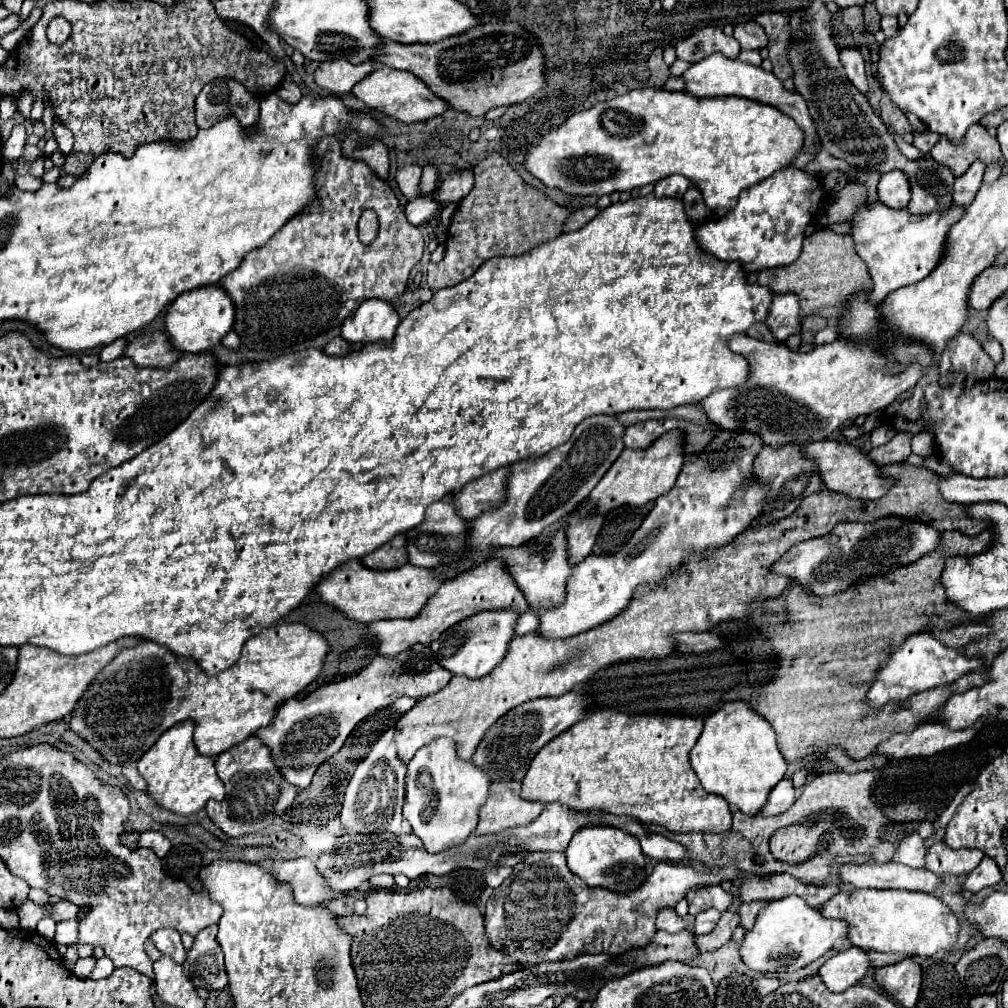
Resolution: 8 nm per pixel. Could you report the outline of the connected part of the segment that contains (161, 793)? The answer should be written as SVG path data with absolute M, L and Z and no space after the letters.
M183 721L171 727L159 737L159 741L151 747L151 751L147 751L137 761L137 769L147 783L149 797L161 797L157 799L157 805L179 815L191 815L201 811L209 799L215 801L225 799L225 787L215 773L213 759L201 755L195 749L193 729L195 729L193 721Z

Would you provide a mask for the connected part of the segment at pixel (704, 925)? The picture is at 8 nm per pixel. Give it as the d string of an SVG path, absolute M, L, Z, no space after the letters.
M703 911L699 913L695 919L693 919L693 933L699 935L699 933L709 933L715 923L719 919L719 913L717 911Z

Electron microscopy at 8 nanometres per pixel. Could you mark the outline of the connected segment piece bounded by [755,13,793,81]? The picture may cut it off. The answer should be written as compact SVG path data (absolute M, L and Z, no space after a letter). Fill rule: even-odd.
M763 13L755 19L769 37L769 59L773 63L773 73L785 81L791 79L793 71L787 61L787 45L789 45L789 15L783 13Z

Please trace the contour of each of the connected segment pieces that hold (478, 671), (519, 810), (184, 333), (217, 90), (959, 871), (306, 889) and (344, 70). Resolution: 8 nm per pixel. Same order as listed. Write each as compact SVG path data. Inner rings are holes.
M481 611L447 629L437 641L431 643L431 651L447 671L455 675L467 675L471 679L483 677L493 671L493 667L497 667L505 657L505 651L515 637L513 627L517 617L519 615L515 611Z
M505 781L505 783L491 783L487 803L481 807L477 835L499 833L507 827L517 827L533 821L541 811L543 803L525 801L519 795L521 783Z
M217 285L217 287L201 287L197 291L187 291L185 295L179 295L167 309L165 315L165 333L169 343L181 351L181 353L201 353L209 351L213 345L217 345L227 331L231 331L235 319L235 307L229 295Z
M217 79L207 83L195 103L197 127L209 129L213 123L237 115L243 127L255 125L259 121L259 101L247 97L247 89L233 79Z
M943 841L929 847L927 853L927 869L937 875L965 875L973 871L985 853L981 849L951 849Z
M293 859L293 861L275 861L271 867L271 875L277 883L289 883L293 891L293 899L299 905L319 905L327 899L317 899L323 895L337 895L337 891L325 891L321 883L321 875L309 859Z
M333 59L323 61L319 69L315 71L315 83L321 89L327 89L331 93L349 93L355 83L359 83L363 77L367 77L375 69L375 63L351 63L349 59Z

